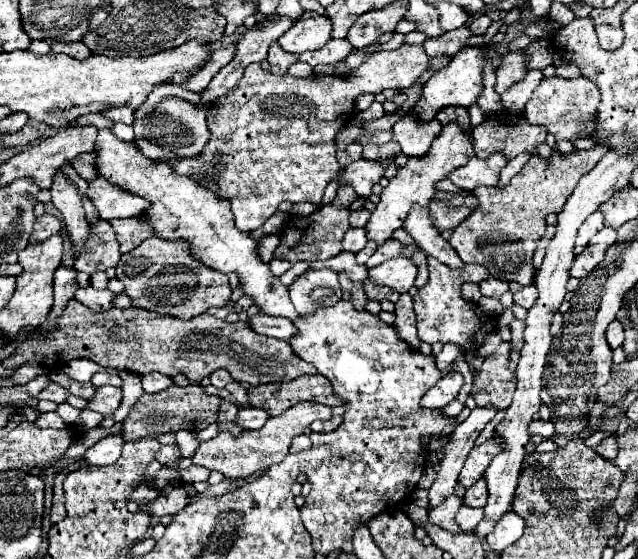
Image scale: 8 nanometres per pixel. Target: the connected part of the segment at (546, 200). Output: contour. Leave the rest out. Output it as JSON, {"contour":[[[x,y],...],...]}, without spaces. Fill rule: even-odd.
{"contour":[[[596,143],[586,151],[566,155],[566,157],[560,157],[558,153],[554,153],[548,165],[538,155],[532,155],[530,161],[522,167],[522,171],[512,177],[506,189],[498,190],[491,186],[476,188],[473,193],[479,198],[480,208],[472,215],[468,215],[468,219],[464,219],[464,223],[460,223],[450,237],[450,245],[454,247],[458,257],[464,263],[484,265],[492,277],[500,277],[504,281],[516,281],[520,285],[532,283],[532,277],[534,277],[532,255],[536,251],[540,237],[546,231],[544,217],[548,213],[562,211],[578,179],[586,175],[600,161],[600,157],[608,151],[608,147],[610,147],[608,143]],[[499,201],[500,221],[498,221],[498,215],[494,215],[491,211],[491,207],[498,208],[499,211]]]}

